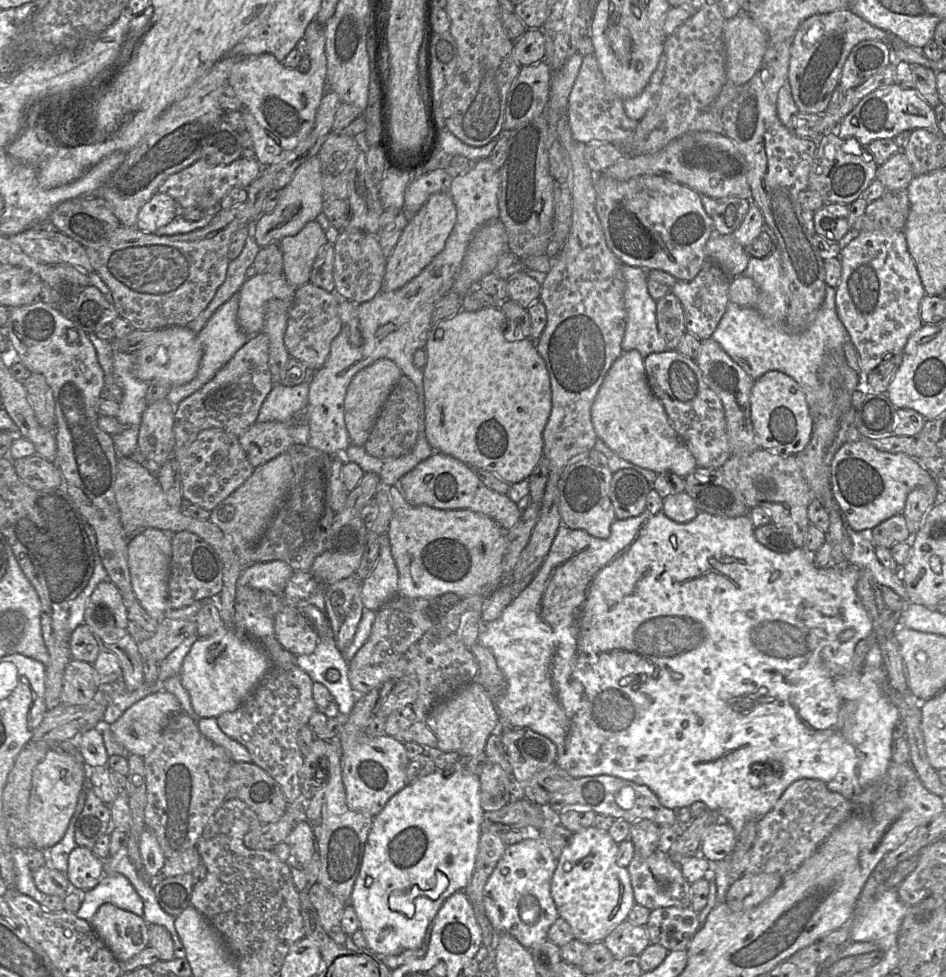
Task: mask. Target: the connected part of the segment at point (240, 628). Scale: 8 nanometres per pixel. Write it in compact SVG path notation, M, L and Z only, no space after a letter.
M236 603L235 621L226 626L255 641L268 654L273 666L239 708L217 717L217 724L227 736L249 751L254 764L279 783L287 803L291 804L301 795L300 771L304 756L297 743L298 731L318 710L313 699L313 681L297 666L296 656L278 641L274 618L252 616L244 605Z

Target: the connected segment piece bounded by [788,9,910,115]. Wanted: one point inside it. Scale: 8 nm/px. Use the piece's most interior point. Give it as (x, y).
(821, 45)

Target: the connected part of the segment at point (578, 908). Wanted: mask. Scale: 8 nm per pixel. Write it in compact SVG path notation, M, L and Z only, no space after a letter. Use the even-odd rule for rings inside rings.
M590 826L573 833L571 843L562 851L557 860L551 881L551 896L559 917L568 922L576 940L588 945L602 942L620 923L628 919L635 904L630 874L627 868L617 864L618 844L608 832Z

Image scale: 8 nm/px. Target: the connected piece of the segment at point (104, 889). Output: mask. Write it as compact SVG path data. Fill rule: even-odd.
M104 874L99 883L92 889L82 893L82 903L75 913L80 919L91 922L98 908L105 903L110 903L122 910L143 916L143 900L131 884L122 874Z

